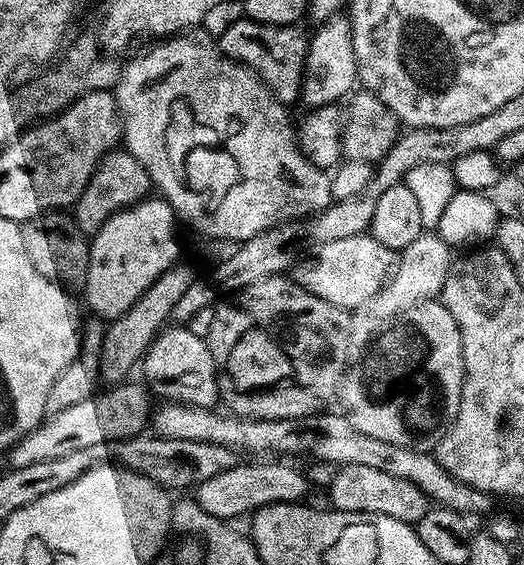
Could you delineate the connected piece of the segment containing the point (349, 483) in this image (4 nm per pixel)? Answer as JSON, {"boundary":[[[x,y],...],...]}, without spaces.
{"boundary":[[[364,464],[343,466],[338,469],[335,480],[327,489],[328,505],[338,514],[378,514],[391,516],[391,520],[399,520],[416,524],[431,509],[431,503],[426,494],[411,480],[398,480],[388,472],[379,472],[379,468],[367,468]]]}

